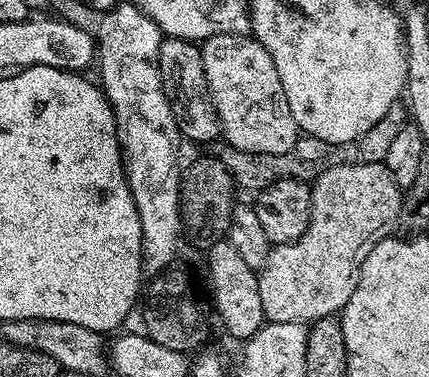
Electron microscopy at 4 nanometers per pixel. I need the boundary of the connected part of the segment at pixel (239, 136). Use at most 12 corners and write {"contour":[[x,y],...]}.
{"contour":[[249,35],[200,44],[228,146],[297,143],[271,53]]}

